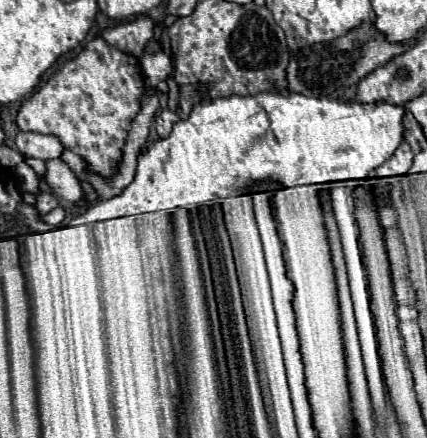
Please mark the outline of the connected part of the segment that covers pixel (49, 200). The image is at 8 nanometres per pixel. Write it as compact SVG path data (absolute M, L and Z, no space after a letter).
M38 193L34 207L38 209L40 215L44 215L44 213L52 211L54 207L58 207L58 201L56 201L56 197L52 193Z

